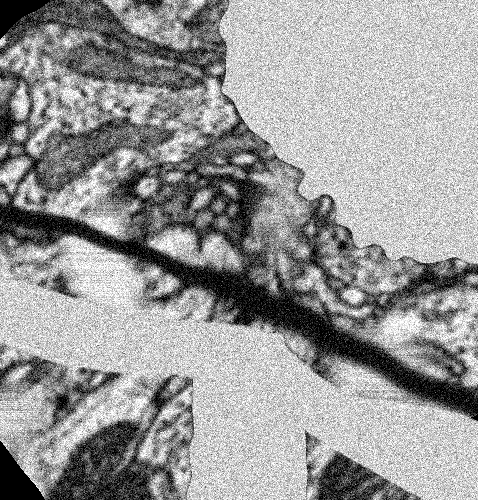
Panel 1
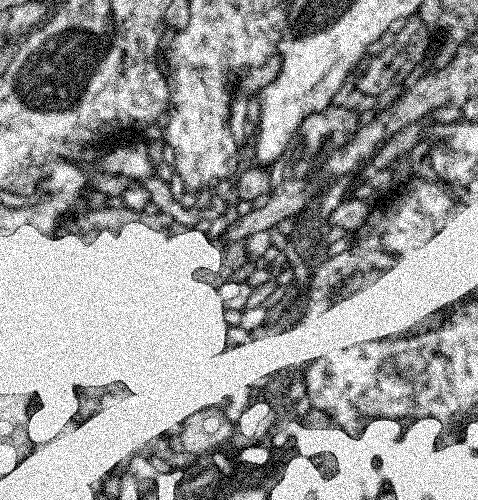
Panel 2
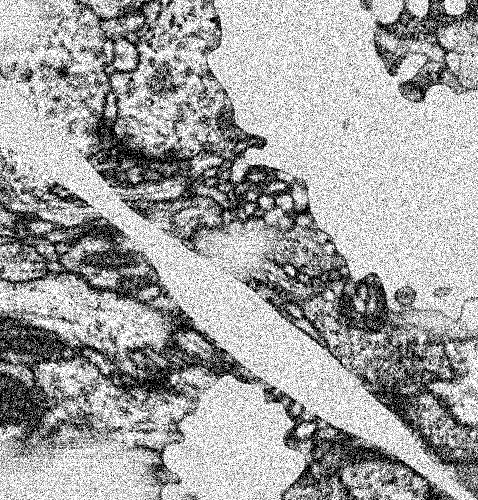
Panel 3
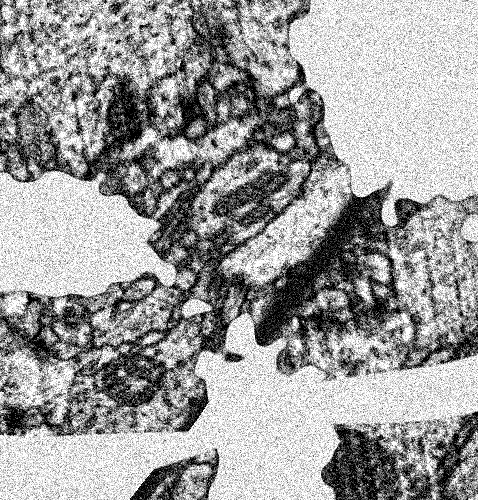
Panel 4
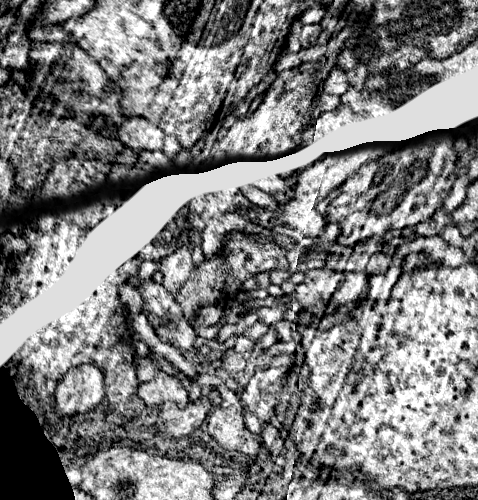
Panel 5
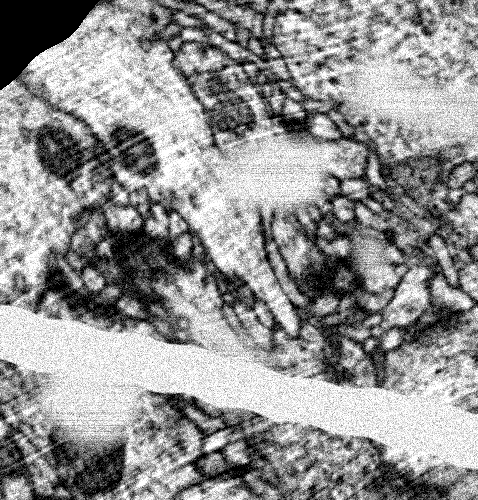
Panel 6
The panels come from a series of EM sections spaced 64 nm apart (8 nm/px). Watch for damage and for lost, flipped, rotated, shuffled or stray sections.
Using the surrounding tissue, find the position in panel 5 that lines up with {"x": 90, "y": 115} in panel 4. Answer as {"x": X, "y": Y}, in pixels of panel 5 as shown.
{"x": 344, "y": 347}

